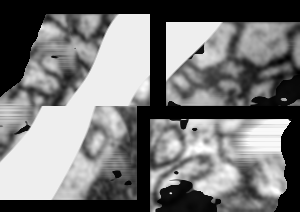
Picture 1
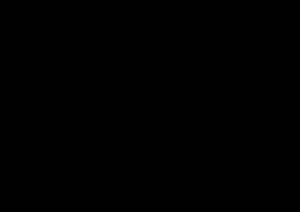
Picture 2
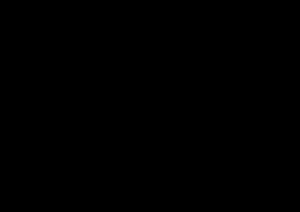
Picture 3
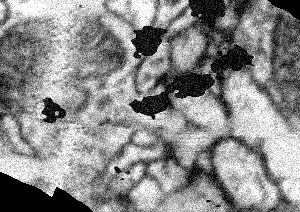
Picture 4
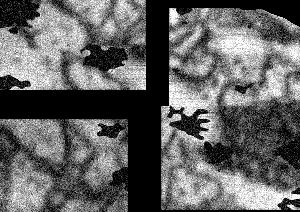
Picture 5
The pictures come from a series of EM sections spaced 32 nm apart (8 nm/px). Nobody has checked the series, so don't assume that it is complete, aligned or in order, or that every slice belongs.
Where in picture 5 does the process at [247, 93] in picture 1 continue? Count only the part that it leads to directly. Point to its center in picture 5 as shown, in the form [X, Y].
[126, 14]

